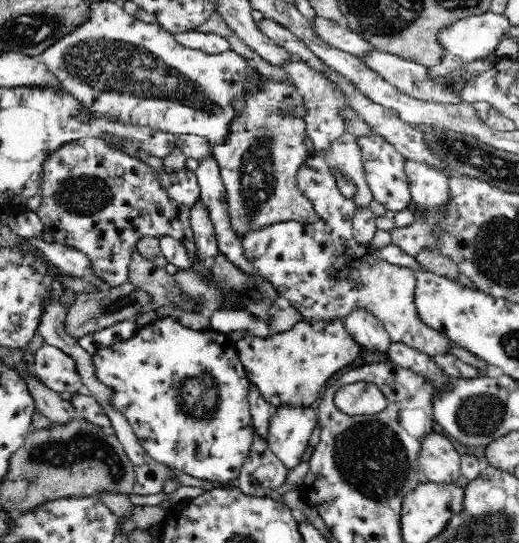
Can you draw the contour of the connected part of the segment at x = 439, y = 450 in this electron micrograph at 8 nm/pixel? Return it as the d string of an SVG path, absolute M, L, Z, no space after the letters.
M428 433L418 455L421 473L433 483L454 484L461 477L460 454L445 433Z

